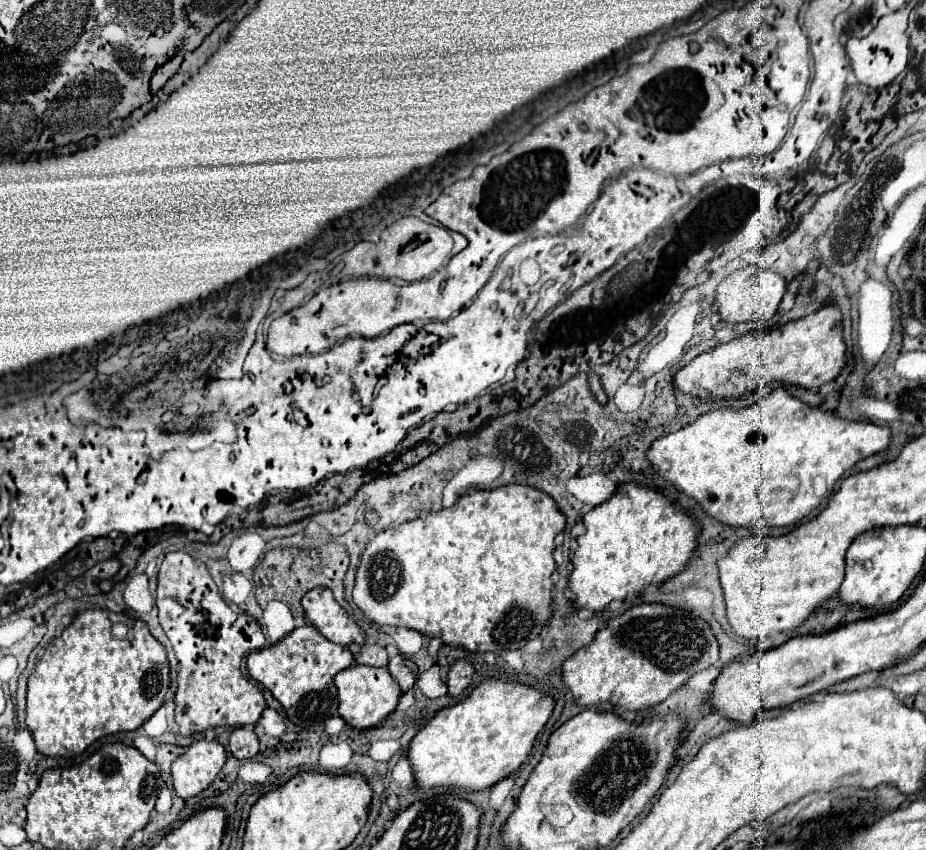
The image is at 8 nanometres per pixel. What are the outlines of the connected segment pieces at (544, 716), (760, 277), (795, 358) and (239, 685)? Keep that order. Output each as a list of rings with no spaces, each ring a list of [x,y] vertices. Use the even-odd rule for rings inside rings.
[[[497,679],[483,681],[467,699],[459,701],[457,705],[441,709],[411,739],[405,755],[411,763],[415,785],[419,789],[451,787],[451,789],[463,789],[467,793],[493,787],[495,783],[509,777],[521,767],[521,763],[527,759],[533,747],[537,733],[547,723],[551,711],[553,711],[553,699],[547,695],[541,695],[539,691],[527,685],[521,685],[515,681],[497,681]]]
[[[755,265],[739,269],[723,279],[715,291],[715,305],[723,323],[745,323],[745,321],[769,321],[781,303],[785,293],[785,279],[773,271],[763,271]]]
[[[827,304],[815,313],[789,321],[779,328],[751,331],[697,355],[689,365],[675,373],[673,389],[681,395],[699,397],[703,401],[735,399],[767,383],[819,389],[833,381],[843,365],[845,343],[841,335],[841,313],[835,305]]]
[[[185,551],[167,553],[159,577],[157,577],[157,597],[155,605],[159,609],[159,623],[165,629],[167,639],[173,645],[175,657],[179,661],[179,677],[177,677],[177,695],[175,695],[175,721],[179,725],[179,731],[183,737],[193,737],[197,733],[203,733],[213,727],[247,727],[255,725],[261,717],[261,711],[267,707],[265,699],[255,683],[251,683],[241,673],[241,661],[247,653],[255,649],[263,649],[265,635],[259,627],[259,623],[245,615],[237,613],[225,603],[225,599],[219,595],[219,589],[215,581],[211,579],[205,563],[193,559]]]

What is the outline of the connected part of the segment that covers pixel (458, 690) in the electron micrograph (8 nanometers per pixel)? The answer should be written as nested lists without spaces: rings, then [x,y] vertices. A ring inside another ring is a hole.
[[[459,659],[451,665],[449,669],[449,679],[447,679],[447,687],[449,687],[449,695],[457,697],[461,695],[473,681],[473,665],[465,659]]]

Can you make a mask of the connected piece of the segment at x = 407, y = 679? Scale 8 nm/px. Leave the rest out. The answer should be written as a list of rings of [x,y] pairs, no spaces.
[[[395,655],[389,661],[389,667],[387,669],[391,671],[393,679],[399,683],[399,687],[401,687],[403,693],[409,691],[415,685],[415,681],[417,681],[417,673],[419,673],[417,665],[411,659],[403,657],[403,655]]]

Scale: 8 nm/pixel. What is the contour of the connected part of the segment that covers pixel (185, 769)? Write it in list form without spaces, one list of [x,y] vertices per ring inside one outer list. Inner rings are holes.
[[[215,739],[193,741],[191,747],[185,749],[185,753],[179,755],[171,767],[175,793],[183,799],[195,797],[215,781],[225,761],[225,749]]]

